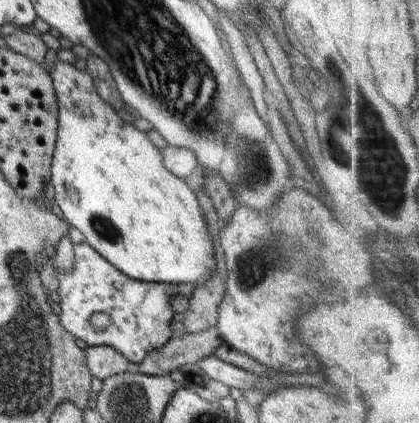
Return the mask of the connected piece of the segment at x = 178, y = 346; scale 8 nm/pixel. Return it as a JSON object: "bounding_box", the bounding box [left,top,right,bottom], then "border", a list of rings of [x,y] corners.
{"bounding_box":[137,327,222,376],"border":[[[216,327],[207,328],[199,334],[186,333],[181,338],[170,339],[161,349],[151,352],[143,362],[137,364],[137,370],[149,376],[170,375],[177,368],[182,368],[183,364],[198,364],[203,358],[214,355],[222,344]]]}

